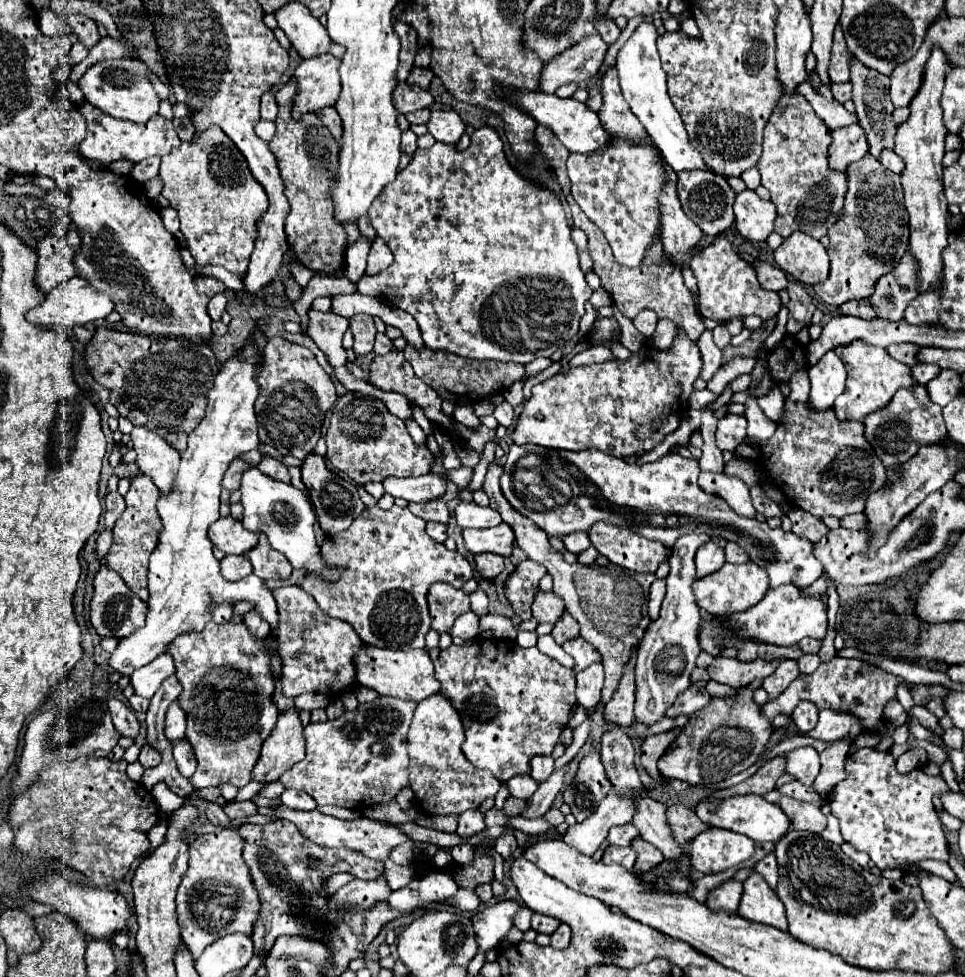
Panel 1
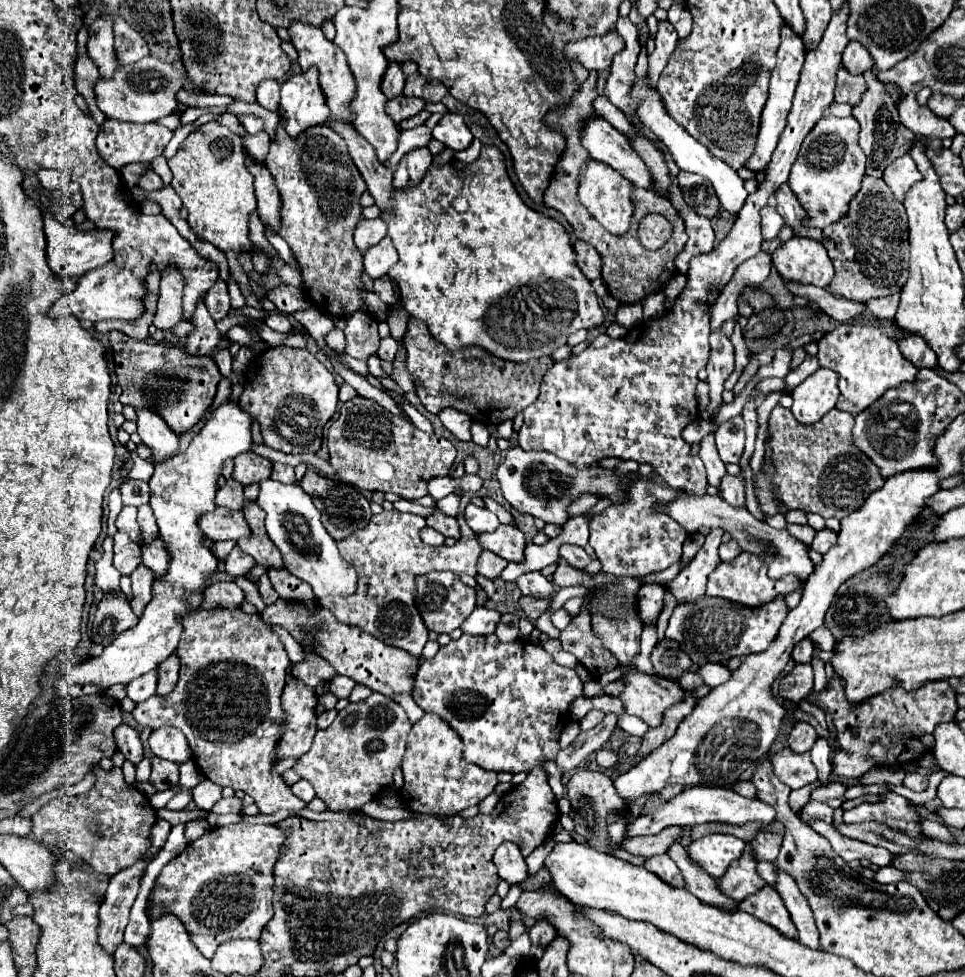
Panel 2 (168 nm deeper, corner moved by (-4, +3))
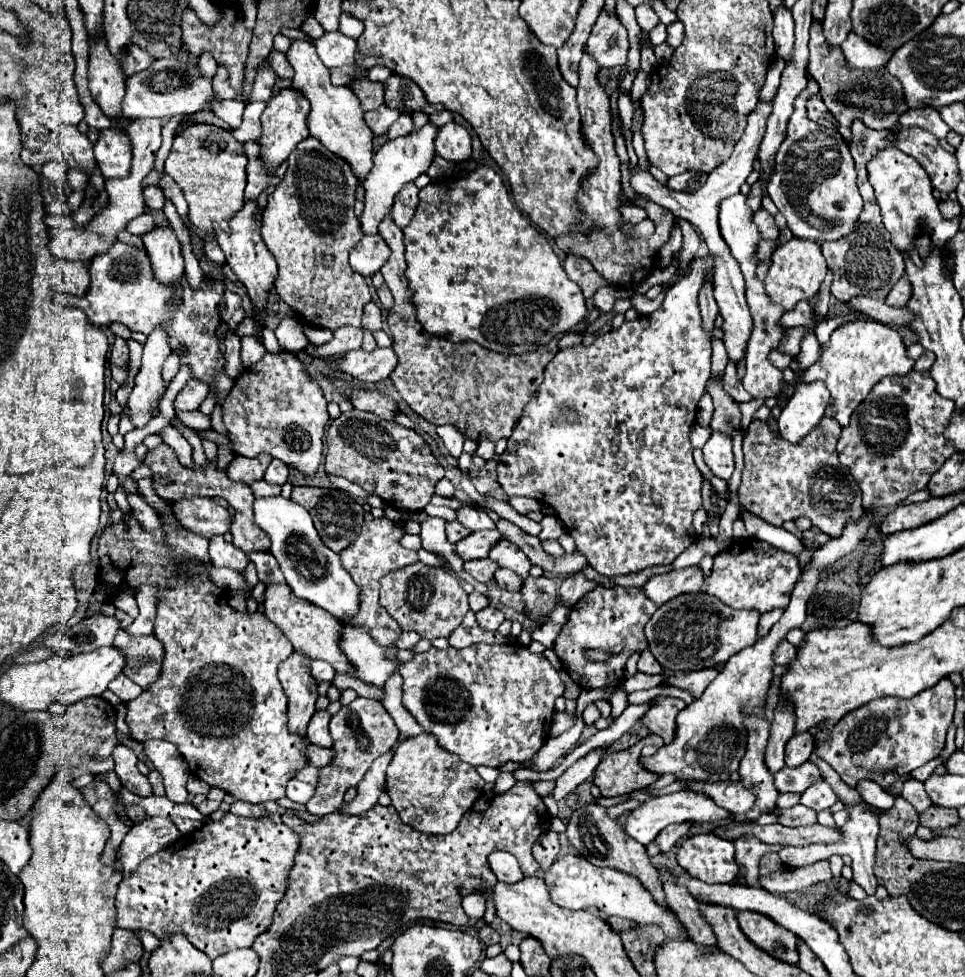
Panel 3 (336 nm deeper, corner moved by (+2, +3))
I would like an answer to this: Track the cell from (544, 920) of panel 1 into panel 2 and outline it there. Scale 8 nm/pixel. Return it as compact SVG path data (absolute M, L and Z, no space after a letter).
M540 920L540 922L536 922L536 924L534 924L534 928L532 928L528 934L530 934L532 944L548 946L548 944L556 938L556 934L554 934L554 932L556 932L556 930L554 930L546 920Z

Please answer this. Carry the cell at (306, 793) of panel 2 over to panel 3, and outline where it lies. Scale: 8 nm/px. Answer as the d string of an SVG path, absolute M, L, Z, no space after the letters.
M290 780L288 786L286 786L286 796L294 802L300 802L300 804L306 804L314 794L314 786L312 784L304 784L304 782L298 782L298 780Z

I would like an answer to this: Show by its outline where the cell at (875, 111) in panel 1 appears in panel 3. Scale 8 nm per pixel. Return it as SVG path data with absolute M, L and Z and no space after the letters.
M862 120L852 122L852 140L850 140L850 152L856 162L858 170L858 188L864 200L874 198L874 190L868 182L868 170L866 164L884 148L896 146L896 134L894 130L874 130L868 128Z

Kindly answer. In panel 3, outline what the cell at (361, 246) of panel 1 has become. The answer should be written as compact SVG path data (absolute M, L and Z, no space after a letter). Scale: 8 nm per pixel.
M426 124L406 136L388 140L376 154L374 154L374 166L366 176L364 188L366 188L366 200L364 200L364 212L360 216L360 226L364 234L378 234L378 224L382 222L388 206L392 206L394 196L404 188L404 184L416 180L422 172L428 170L434 158L434 138L436 138L436 126Z

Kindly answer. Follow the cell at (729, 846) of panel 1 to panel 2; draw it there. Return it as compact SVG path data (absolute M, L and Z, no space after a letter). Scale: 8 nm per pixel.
M710 834L694 840L688 846L688 854L698 862L712 878L722 878L728 866L742 856L746 842L730 834Z

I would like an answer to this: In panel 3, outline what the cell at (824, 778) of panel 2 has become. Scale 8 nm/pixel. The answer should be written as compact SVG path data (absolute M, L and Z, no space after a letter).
M818 780L818 782L814 782L814 784L802 794L800 802L802 802L804 806L810 806L812 810L820 812L820 810L824 810L824 808L834 806L834 804L838 802L838 796L834 794L834 790L828 786L826 780Z

